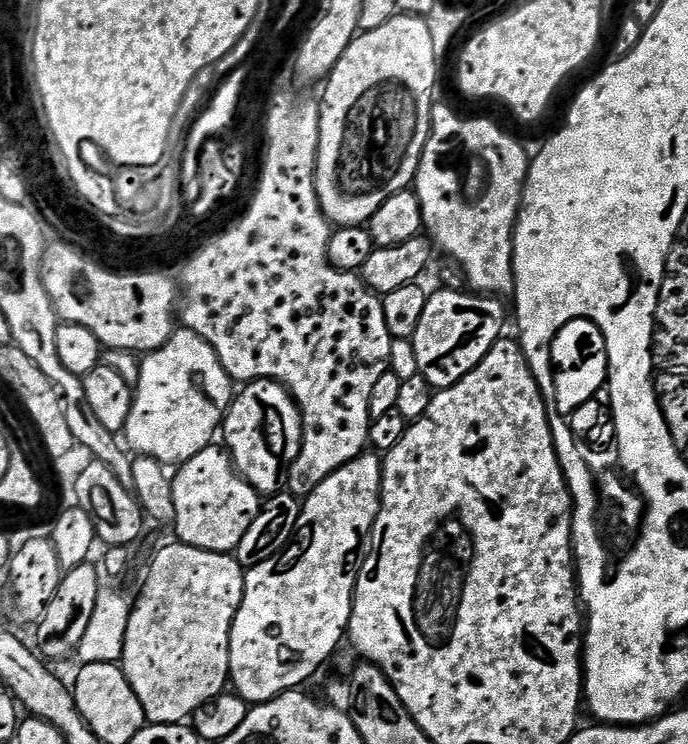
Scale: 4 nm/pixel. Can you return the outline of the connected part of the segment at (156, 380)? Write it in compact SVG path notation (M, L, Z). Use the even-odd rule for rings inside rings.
M181 327L158 350L147 353L140 364L140 377L134 380L132 409L126 437L141 456L153 456L165 466L179 466L213 443L212 435L221 431L225 415L232 407L234 381L222 366L218 354L198 334Z

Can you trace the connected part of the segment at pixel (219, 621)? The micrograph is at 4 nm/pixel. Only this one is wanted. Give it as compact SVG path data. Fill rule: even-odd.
M171 542L165 548L160 548L156 552L156 557L152 560L152 565L148 568L148 577L144 580L144 585L140 588L140 597L136 604L131 605L132 613L130 622L126 626L126 638L124 639L124 653L119 663L124 669L124 674L129 680L134 694L138 696L138 701L142 702L145 710L145 718L148 724L183 724L189 718L196 715L196 711L206 702L210 702L216 696L221 695L230 684L230 633L232 633L232 623L240 609L240 603L244 597L244 574L245 567L236 560L235 555L227 552L211 552L195 548L189 544Z

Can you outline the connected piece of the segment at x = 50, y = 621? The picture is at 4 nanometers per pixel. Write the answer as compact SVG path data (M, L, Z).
M85 562L65 571L58 586L58 594L50 598L44 615L35 625L35 647L45 661L64 660L75 653L86 634L86 626L90 626L90 618L94 618L94 606L98 602L98 594L102 591L100 578L102 579L101 569L97 565L95 568L92 562Z

